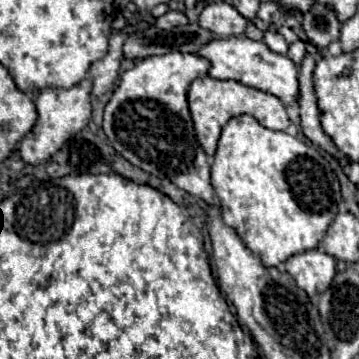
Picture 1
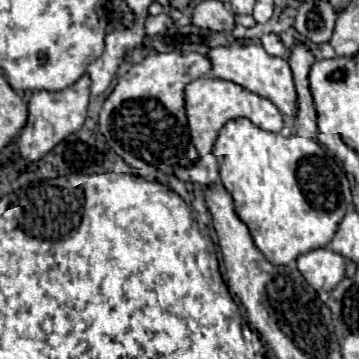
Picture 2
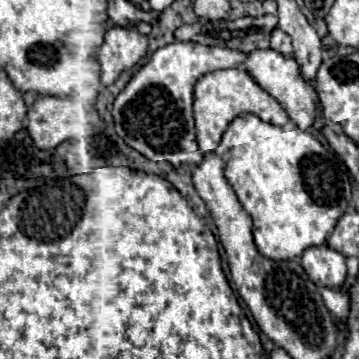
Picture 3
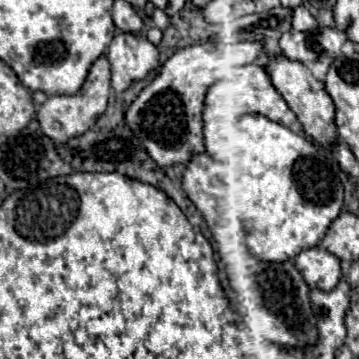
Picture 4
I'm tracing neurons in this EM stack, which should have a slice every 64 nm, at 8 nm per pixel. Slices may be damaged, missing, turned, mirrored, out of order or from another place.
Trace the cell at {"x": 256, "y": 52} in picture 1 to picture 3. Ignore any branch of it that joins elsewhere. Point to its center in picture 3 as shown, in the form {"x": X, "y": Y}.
{"x": 282, "y": 76}

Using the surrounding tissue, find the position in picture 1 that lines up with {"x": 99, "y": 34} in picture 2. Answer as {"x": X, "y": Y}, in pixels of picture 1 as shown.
{"x": 106, "y": 32}

